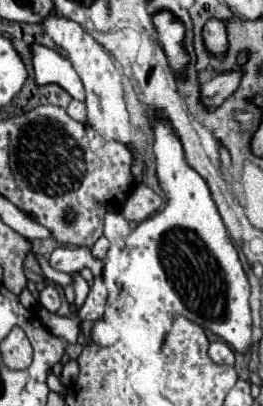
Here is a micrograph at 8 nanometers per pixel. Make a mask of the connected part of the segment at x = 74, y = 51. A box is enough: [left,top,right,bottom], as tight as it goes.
[42,16,132,144]

